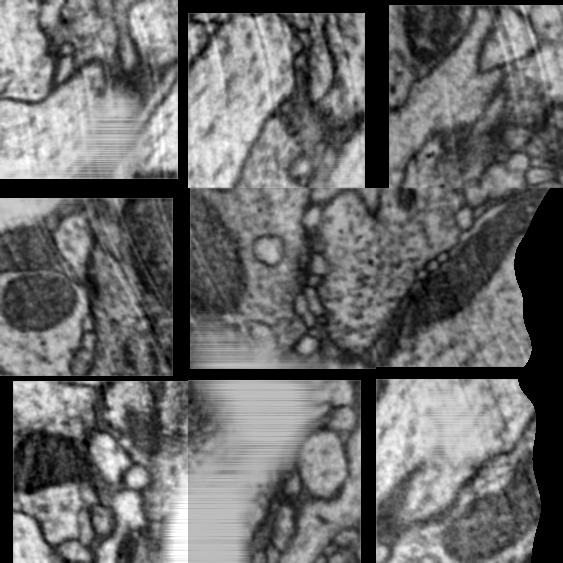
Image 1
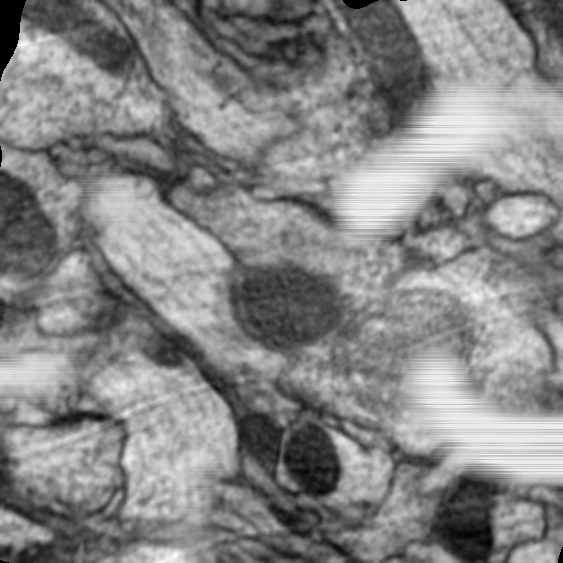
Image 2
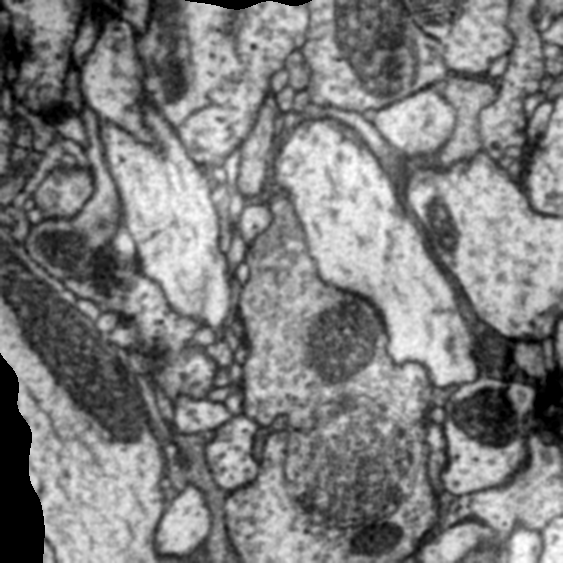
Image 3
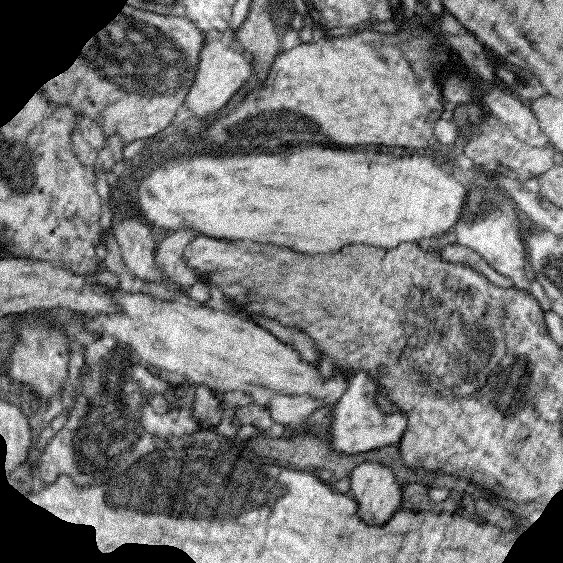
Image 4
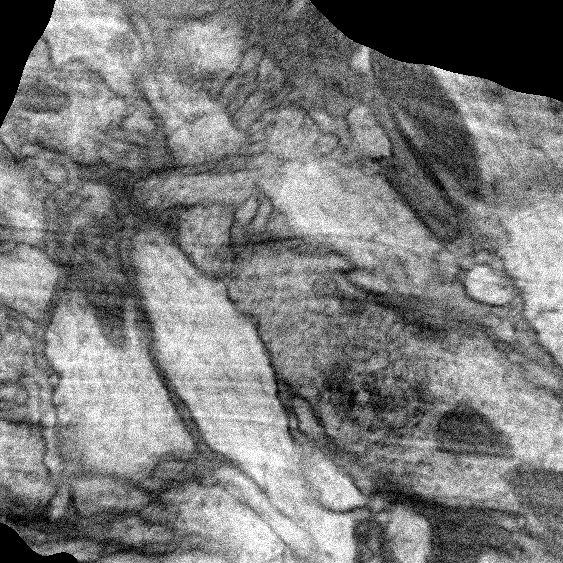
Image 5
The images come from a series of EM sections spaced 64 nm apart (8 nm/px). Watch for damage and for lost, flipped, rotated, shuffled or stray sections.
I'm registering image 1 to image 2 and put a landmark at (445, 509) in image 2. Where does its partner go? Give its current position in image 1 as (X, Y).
(56, 441)

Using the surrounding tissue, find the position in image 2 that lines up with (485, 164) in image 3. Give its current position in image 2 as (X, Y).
(80, 375)

